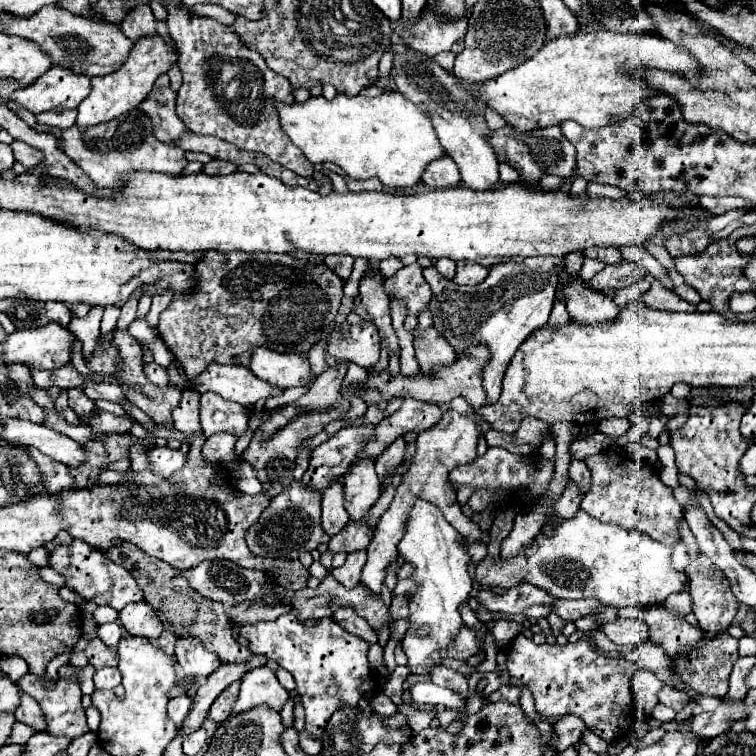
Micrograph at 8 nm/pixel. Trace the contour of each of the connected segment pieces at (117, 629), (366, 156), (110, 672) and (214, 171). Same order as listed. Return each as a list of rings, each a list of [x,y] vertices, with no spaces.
[[[114,621],[114,623],[104,623],[104,625],[98,625],[98,631],[96,631],[98,639],[102,639],[106,645],[110,647],[116,647],[120,637],[122,637],[122,627]]]
[[[386,91],[380,97],[350,97],[346,93],[338,93],[334,99],[326,99],[324,95],[310,97],[304,103],[274,103],[274,109],[278,113],[282,131],[290,137],[290,141],[302,149],[306,159],[316,163],[336,163],[348,177],[352,179],[370,179],[378,177],[386,187],[400,189],[400,187],[414,187],[420,181],[420,175],[424,173],[424,167],[442,157],[444,151],[440,147],[440,141],[436,139],[436,133],[432,131],[430,119],[416,107],[414,103],[408,103],[400,93]]]
[[[104,667],[94,675],[96,689],[114,689],[120,685],[120,671],[116,667]]]
[[[212,159],[210,163],[206,163],[206,165],[204,165],[202,173],[212,176],[224,176],[234,173],[236,169],[238,169],[238,167],[236,167],[236,164],[234,163],[231,163],[229,161]]]

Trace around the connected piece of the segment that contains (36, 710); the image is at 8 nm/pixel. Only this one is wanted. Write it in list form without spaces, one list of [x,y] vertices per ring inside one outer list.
[[[22,693],[22,701],[20,707],[16,709],[16,721],[30,725],[34,731],[46,731],[46,721],[44,721],[44,713],[38,705],[36,699],[32,699],[30,695]]]

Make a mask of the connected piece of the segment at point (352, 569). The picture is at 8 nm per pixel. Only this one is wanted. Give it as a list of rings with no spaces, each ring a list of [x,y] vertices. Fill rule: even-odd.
[[[356,551],[356,553],[352,553],[352,555],[346,557],[346,563],[344,563],[342,567],[332,569],[330,573],[332,573],[332,577],[334,577],[338,583],[342,583],[346,589],[352,589],[352,587],[356,587],[358,581],[360,581],[360,571],[362,571],[364,563],[366,563],[366,551]]]

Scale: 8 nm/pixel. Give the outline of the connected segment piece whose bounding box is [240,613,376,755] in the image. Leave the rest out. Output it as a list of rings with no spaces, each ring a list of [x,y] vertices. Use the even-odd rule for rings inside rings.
[[[288,613],[276,621],[246,625],[240,629],[240,635],[250,641],[248,649],[252,653],[266,655],[292,673],[296,681],[296,693],[300,695],[306,711],[306,727],[300,733],[300,747],[304,753],[320,753],[324,727],[340,703],[358,707],[364,715],[372,715],[368,703],[370,695],[376,691],[376,681],[370,679],[370,665],[366,659],[370,645],[342,629],[334,619],[320,619],[316,627],[306,627],[296,619],[294,613]]]

